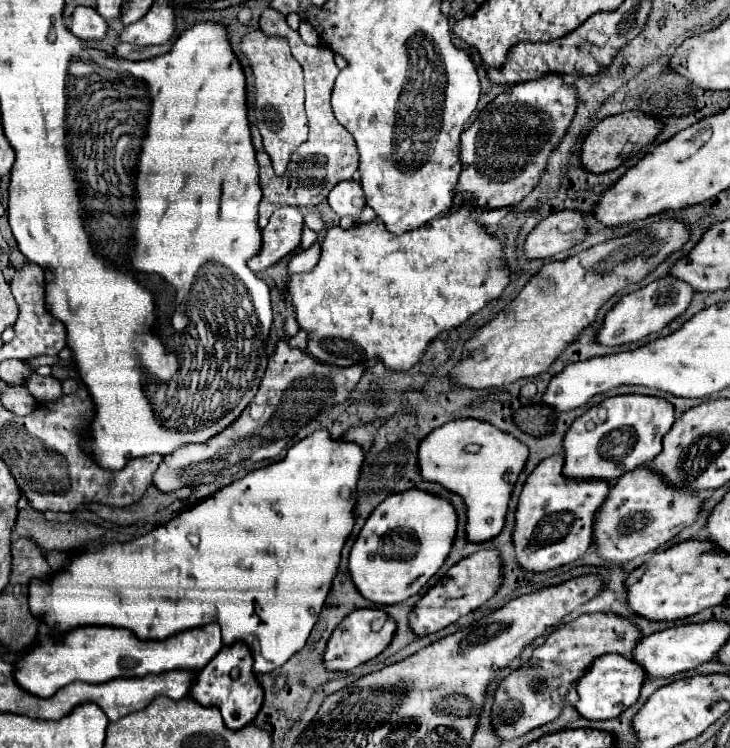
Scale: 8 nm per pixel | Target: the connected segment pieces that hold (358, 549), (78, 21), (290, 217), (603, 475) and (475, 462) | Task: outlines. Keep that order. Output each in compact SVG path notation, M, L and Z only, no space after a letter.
M404 491L404 495L390 495L384 499L366 519L348 557L348 571L358 593L382 605L402 603L416 595L446 561L456 525L456 509L436 495Z
M76 7L70 17L70 31L80 39L102 39L106 35L106 21L92 7Z
M280 207L262 229L262 247L256 257L248 261L252 271L264 271L300 245L304 217L296 207Z
M618 395L590 407L566 431L564 447L564 477L568 479L602 479L614 481L622 473L632 471L656 457L662 447L662 437L676 421L674 407L662 397L648 395Z
M476 419L450 421L428 433L418 445L418 469L422 479L440 483L444 489L464 499L466 541L470 543L490 541L502 531L510 493L526 459L528 449L518 439Z

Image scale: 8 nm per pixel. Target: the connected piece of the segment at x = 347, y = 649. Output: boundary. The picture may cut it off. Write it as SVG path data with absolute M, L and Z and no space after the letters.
M356 609L350 615L346 615L340 625L334 629L334 633L328 639L326 651L324 651L324 665L328 671L350 671L372 657L380 655L392 641L396 631L396 623L392 617L388 617L384 611L378 609Z

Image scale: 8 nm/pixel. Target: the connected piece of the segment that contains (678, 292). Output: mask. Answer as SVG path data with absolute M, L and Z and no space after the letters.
M662 277L662 279L642 287L638 291L632 291L632 293L624 295L606 313L606 317L602 321L602 327L596 333L596 343L616 347L616 345L640 341L642 337L660 331L672 319L682 315L686 311L686 307L690 305L692 295L694 295L694 291L692 291L692 287L688 287L688 283L680 283L680 279L672 279L672 277Z

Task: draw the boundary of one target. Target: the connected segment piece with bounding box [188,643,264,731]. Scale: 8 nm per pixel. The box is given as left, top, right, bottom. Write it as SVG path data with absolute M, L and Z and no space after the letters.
M234 643L232 647L222 647L222 651L208 663L202 671L196 673L196 681L190 687L188 697L192 697L196 703L204 707L218 707L224 719L224 725L232 731L242 729L244 725L252 723L256 713L262 707L262 687L256 681L256 675L252 671L252 655L244 643Z

